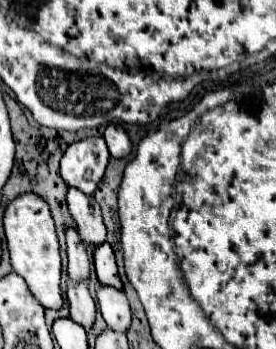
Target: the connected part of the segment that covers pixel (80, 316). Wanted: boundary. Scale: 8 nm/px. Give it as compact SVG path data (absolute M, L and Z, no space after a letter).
M68 283L66 297L70 305L70 319L82 325L86 333L90 333L96 321L96 305L88 293L88 283L80 283L80 287L76 287L74 283Z

